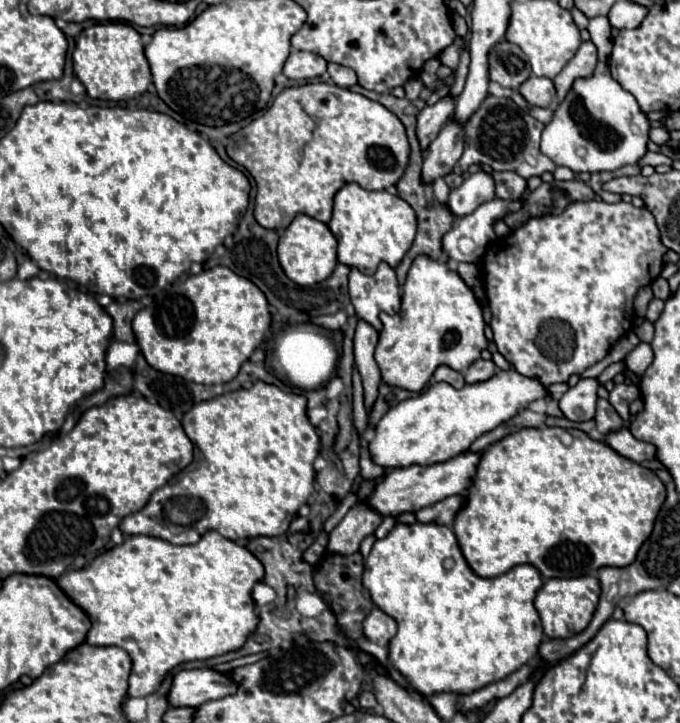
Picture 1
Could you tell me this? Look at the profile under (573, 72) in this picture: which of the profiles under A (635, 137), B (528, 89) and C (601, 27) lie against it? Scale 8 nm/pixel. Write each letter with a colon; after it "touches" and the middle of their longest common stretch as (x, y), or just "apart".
A: touches (576, 81)
B: touches (555, 90)
C: touches (596, 49)

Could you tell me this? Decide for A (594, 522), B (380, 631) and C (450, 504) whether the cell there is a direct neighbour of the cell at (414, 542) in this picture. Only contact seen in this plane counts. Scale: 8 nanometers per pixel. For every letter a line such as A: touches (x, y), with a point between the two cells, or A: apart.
A: touches (498, 574)
B: touches (391, 618)
C: touches (434, 523)

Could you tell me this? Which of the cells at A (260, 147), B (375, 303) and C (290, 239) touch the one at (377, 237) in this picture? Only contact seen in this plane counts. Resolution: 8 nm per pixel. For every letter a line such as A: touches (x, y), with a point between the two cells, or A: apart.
A: touches (359, 186)
B: touches (376, 268)
C: touches (335, 240)

